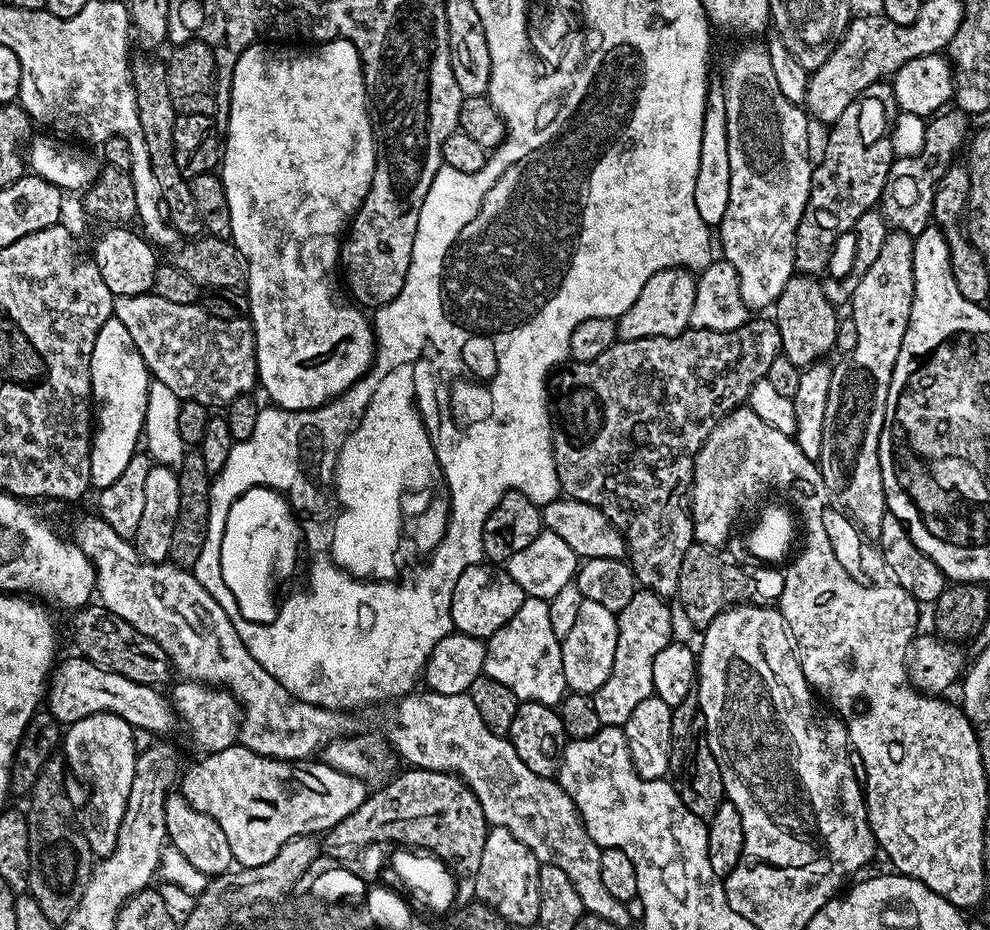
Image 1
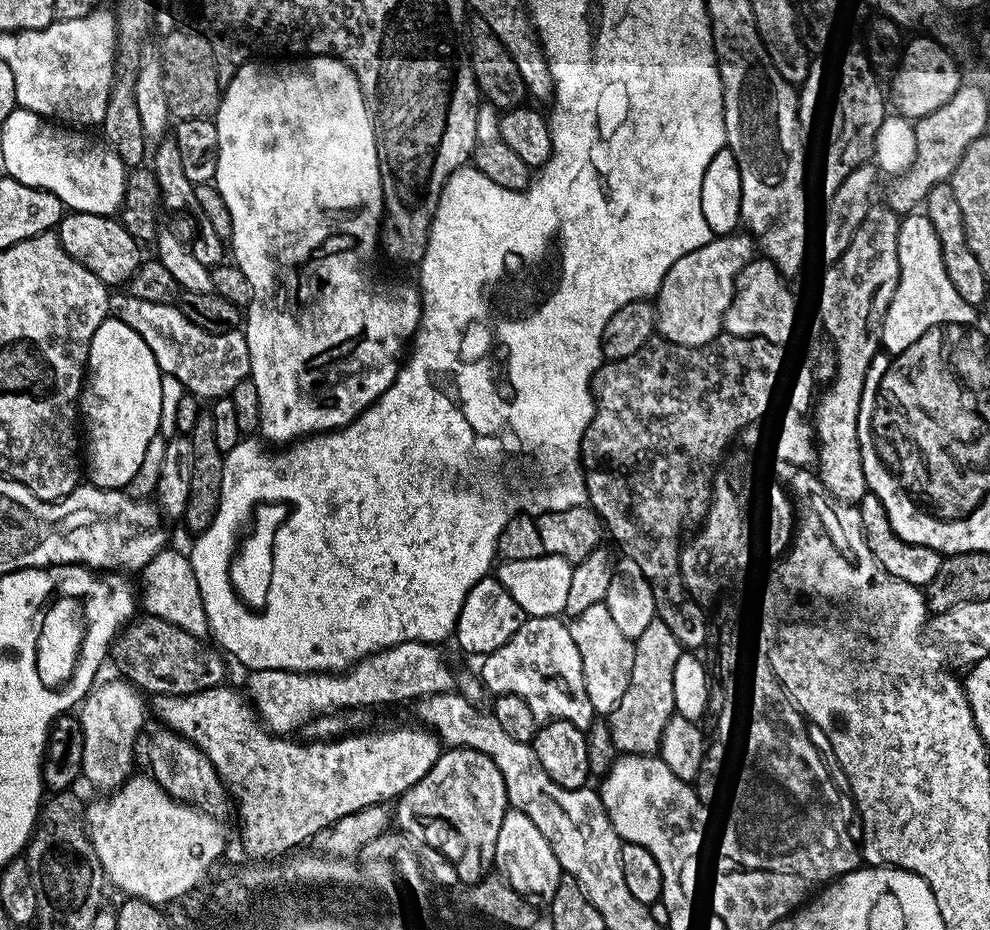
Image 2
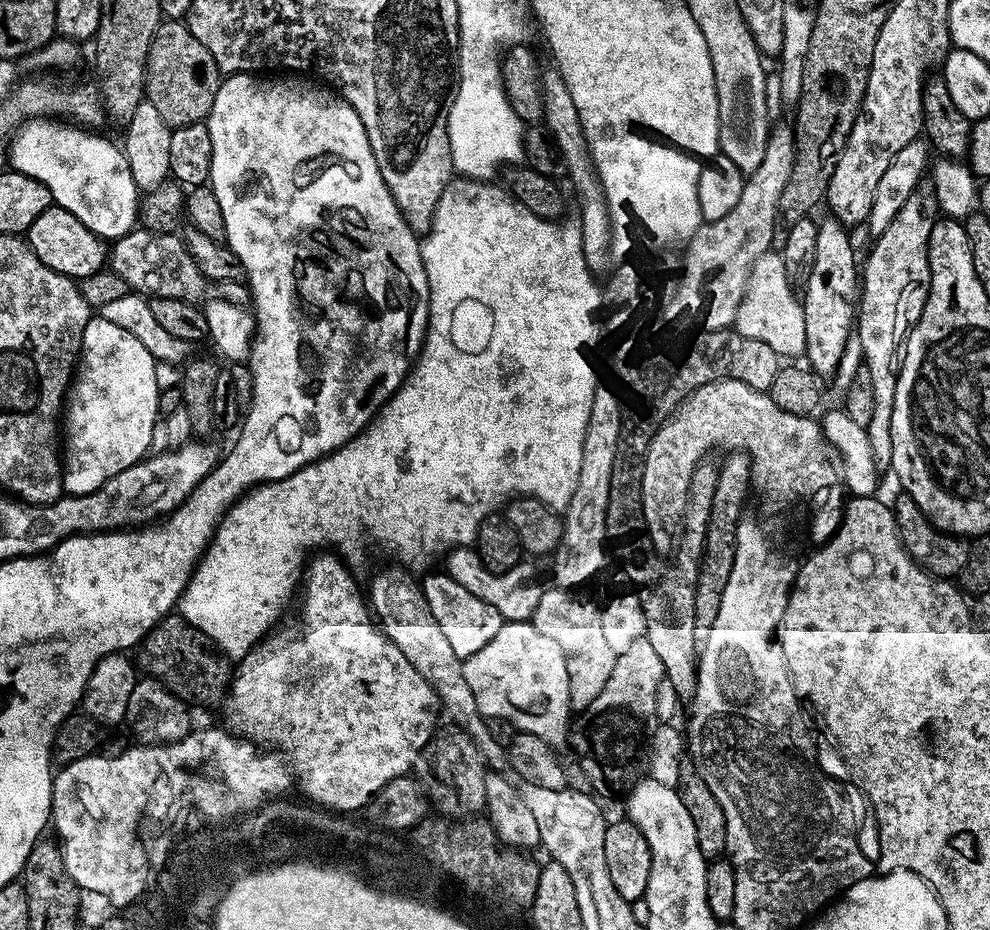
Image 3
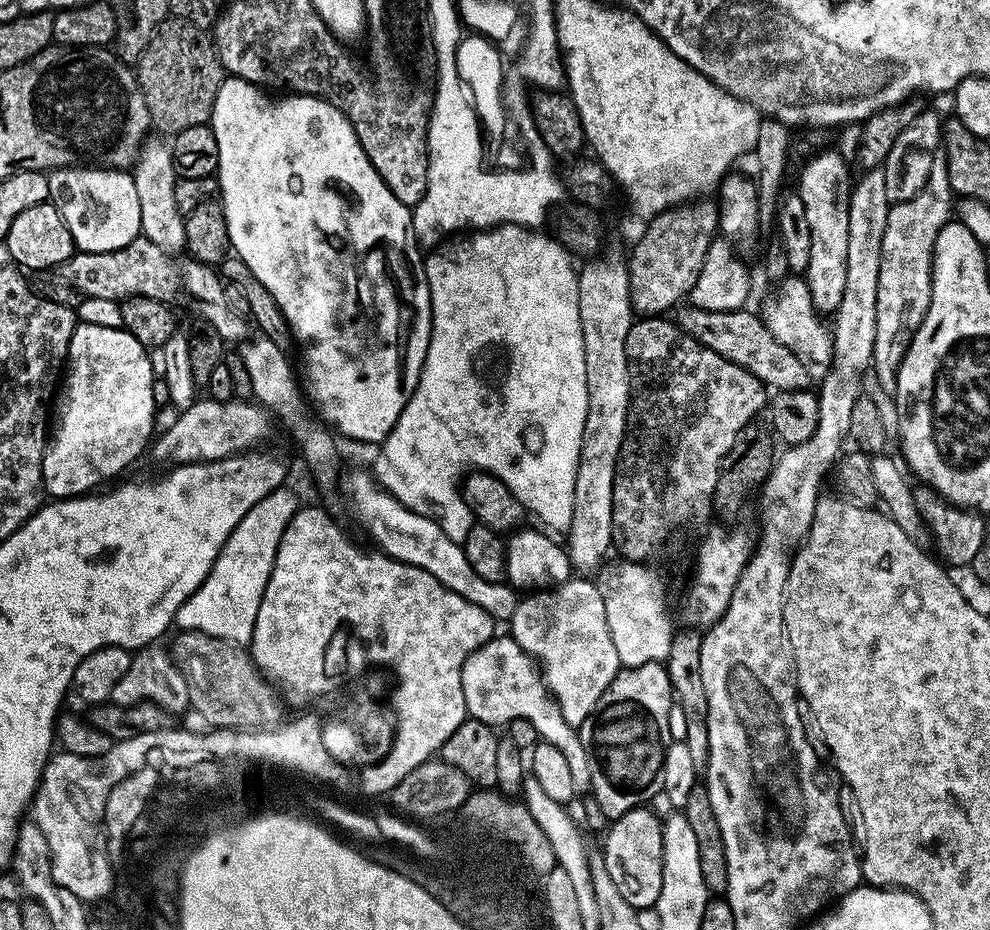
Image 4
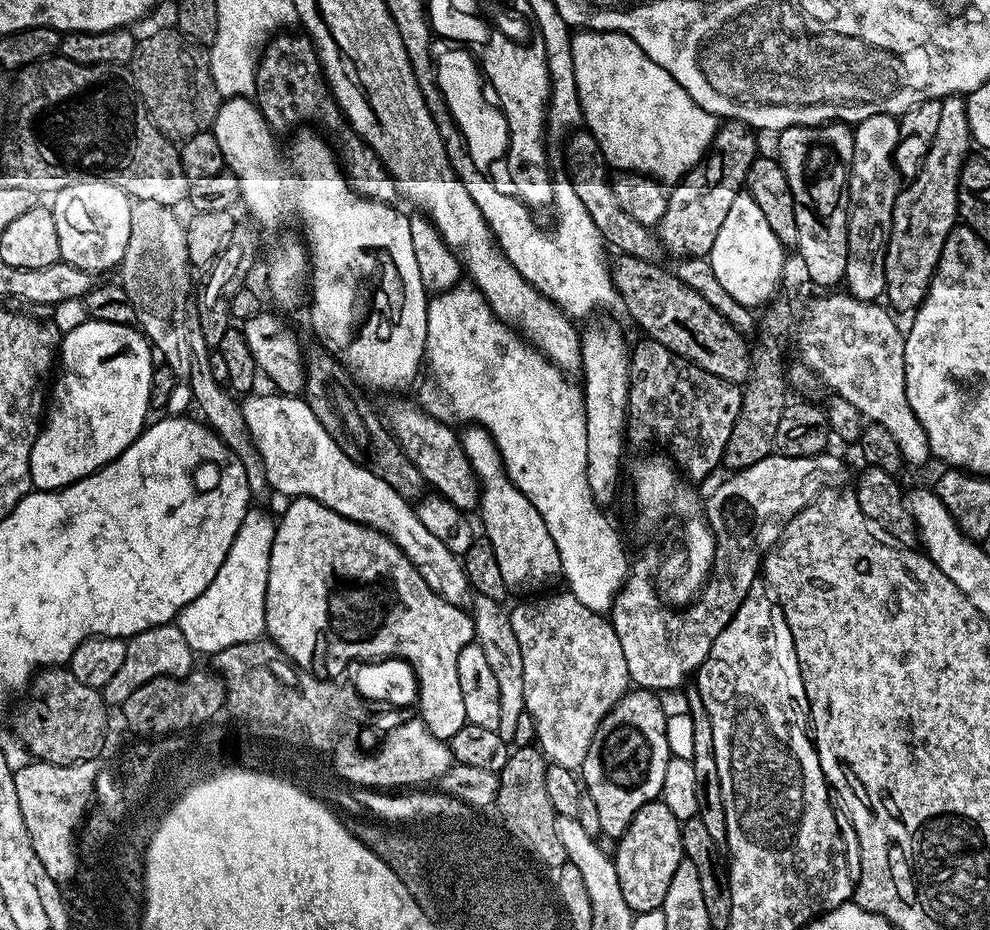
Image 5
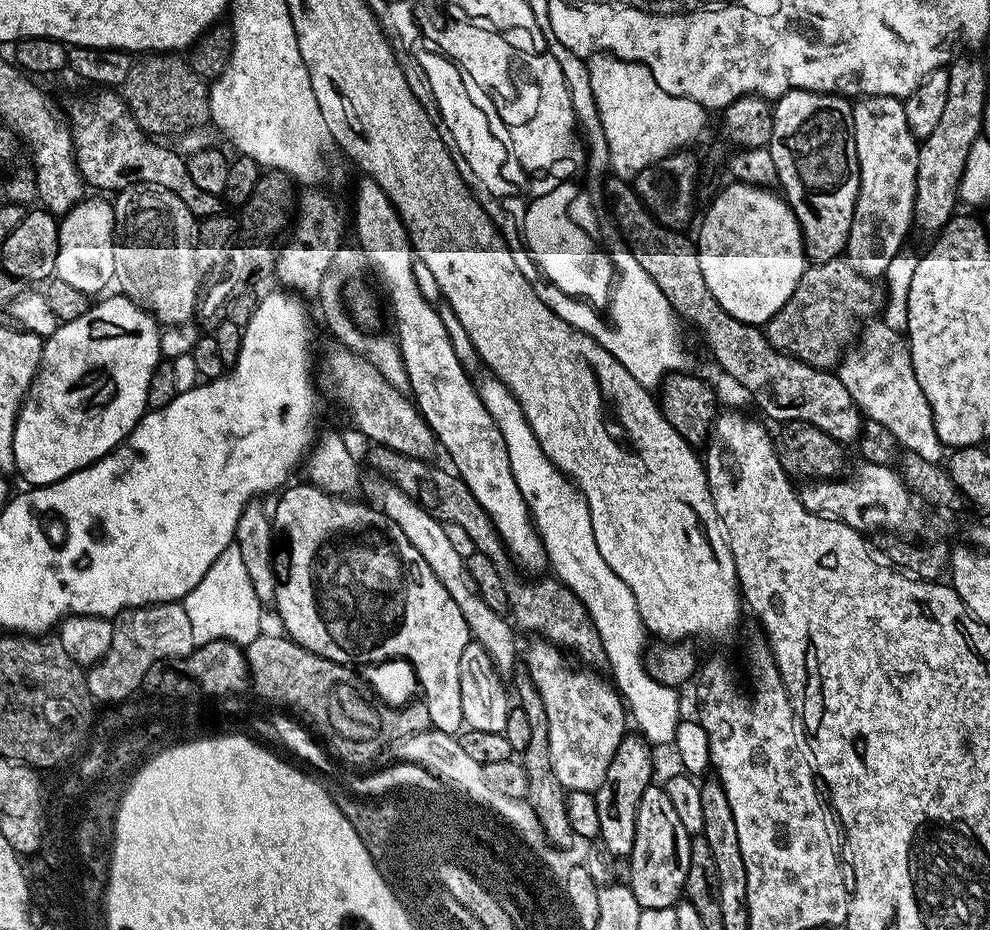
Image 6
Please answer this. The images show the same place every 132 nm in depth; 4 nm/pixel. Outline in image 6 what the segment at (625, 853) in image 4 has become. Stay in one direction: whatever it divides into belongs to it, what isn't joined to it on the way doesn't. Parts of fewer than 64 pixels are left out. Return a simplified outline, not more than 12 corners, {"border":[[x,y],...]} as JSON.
{"border":[[664,787],[638,802],[628,883],[681,903],[691,841]]}

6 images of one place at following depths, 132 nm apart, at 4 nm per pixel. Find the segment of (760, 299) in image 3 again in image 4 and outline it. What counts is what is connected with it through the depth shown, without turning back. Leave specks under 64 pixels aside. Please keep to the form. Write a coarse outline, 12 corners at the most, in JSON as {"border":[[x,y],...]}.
{"border":[[791,274],[764,304],[764,325],[812,377],[832,366],[832,333]]}

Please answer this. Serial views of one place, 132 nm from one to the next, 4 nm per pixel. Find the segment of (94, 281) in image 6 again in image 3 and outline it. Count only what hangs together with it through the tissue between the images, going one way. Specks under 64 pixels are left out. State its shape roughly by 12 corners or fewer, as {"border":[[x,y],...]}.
{"border":[[33,118],[8,146],[13,172],[115,242],[138,224],[119,143]]}

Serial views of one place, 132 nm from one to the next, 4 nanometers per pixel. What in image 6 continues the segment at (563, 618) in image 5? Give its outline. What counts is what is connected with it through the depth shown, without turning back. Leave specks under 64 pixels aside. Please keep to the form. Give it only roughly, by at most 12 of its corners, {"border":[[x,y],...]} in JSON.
{"border":[[533,639],[522,660],[546,708],[566,792],[595,793],[626,705],[601,673]]}

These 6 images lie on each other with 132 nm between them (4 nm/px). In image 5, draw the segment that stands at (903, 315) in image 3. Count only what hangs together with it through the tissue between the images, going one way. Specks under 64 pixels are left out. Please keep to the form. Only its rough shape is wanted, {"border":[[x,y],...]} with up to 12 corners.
{"border":[[946,96],[920,172],[894,202],[884,263],[893,309],[919,308],[958,223],[974,141]]}

